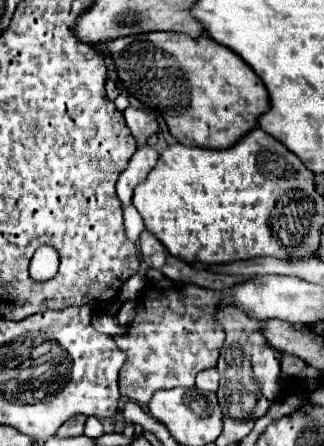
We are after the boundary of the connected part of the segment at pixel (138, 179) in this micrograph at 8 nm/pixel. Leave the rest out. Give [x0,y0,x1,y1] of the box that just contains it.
[117,146,159,206]

